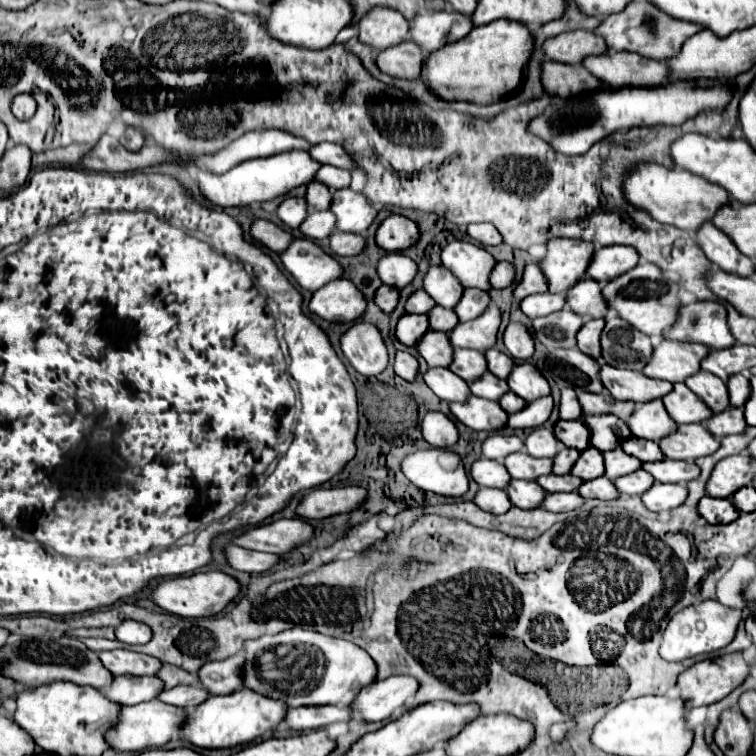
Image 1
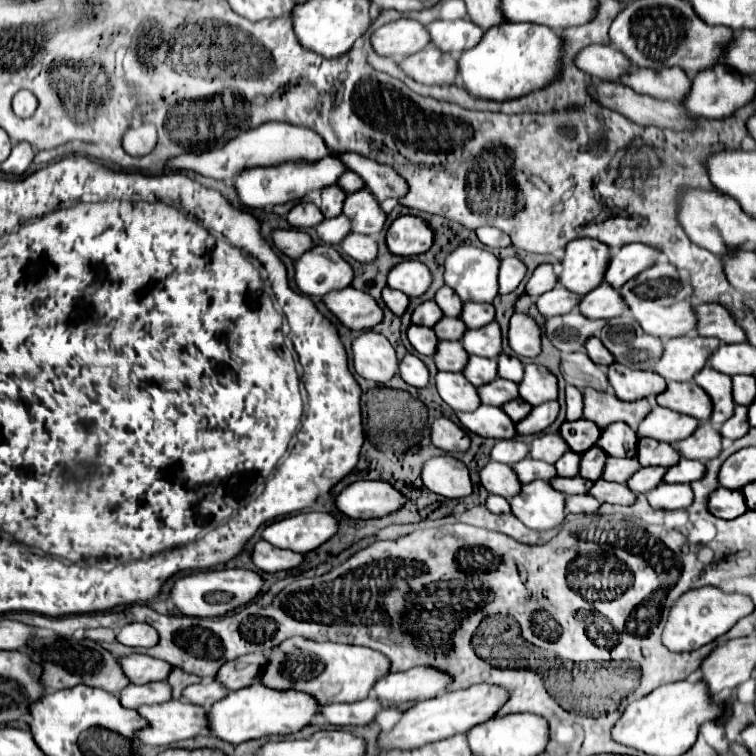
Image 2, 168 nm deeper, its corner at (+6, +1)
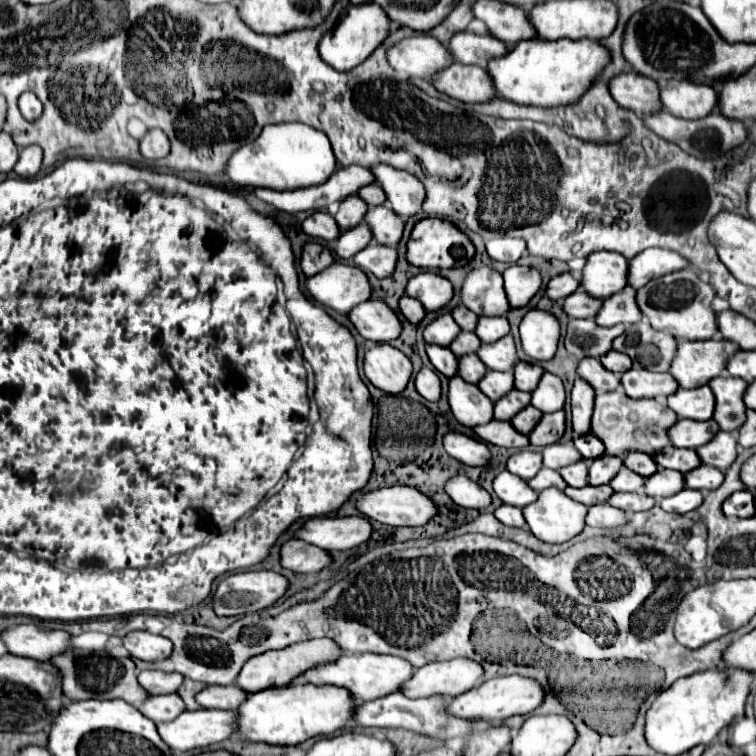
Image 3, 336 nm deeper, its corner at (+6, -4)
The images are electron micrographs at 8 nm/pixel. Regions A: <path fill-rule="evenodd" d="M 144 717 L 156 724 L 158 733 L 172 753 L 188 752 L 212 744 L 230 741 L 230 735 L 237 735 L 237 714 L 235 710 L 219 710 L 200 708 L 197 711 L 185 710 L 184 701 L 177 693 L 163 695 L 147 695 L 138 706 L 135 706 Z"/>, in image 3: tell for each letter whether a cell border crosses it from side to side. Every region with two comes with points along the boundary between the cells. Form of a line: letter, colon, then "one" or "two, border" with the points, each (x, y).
A: two, border (185, 710), (169, 721), (162, 721), (156, 724)

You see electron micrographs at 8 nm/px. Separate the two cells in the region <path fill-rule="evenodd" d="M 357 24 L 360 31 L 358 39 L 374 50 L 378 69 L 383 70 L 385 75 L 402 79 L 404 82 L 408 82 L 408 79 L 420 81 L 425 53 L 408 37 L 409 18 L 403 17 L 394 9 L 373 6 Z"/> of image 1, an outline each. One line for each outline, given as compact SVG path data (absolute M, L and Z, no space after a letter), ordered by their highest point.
M373 6L358 22L358 39L374 52L397 45L409 36L409 18L382 6Z
M409 37L397 45L375 52L378 69L404 82L408 82L408 79L420 81L424 58L425 53Z

